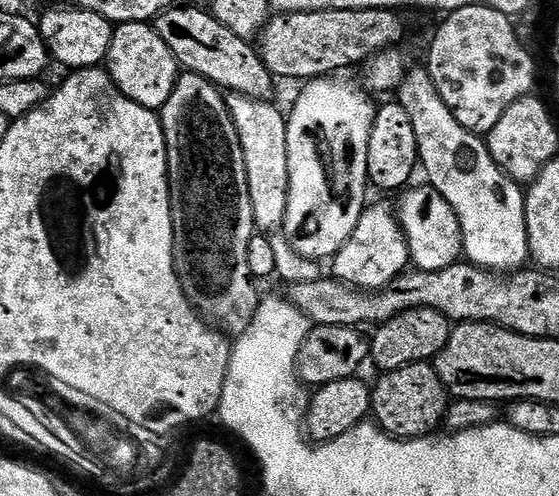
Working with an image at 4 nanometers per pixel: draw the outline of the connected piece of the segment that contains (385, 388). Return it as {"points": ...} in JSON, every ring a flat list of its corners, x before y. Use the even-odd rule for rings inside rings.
{"points":[[416,361,398,369,390,369,372,386,372,416,386,433,402,439,416,439,434,432,436,425,445,420,445,410,451,404,446,382,442,374,433,370,428,361]]}

